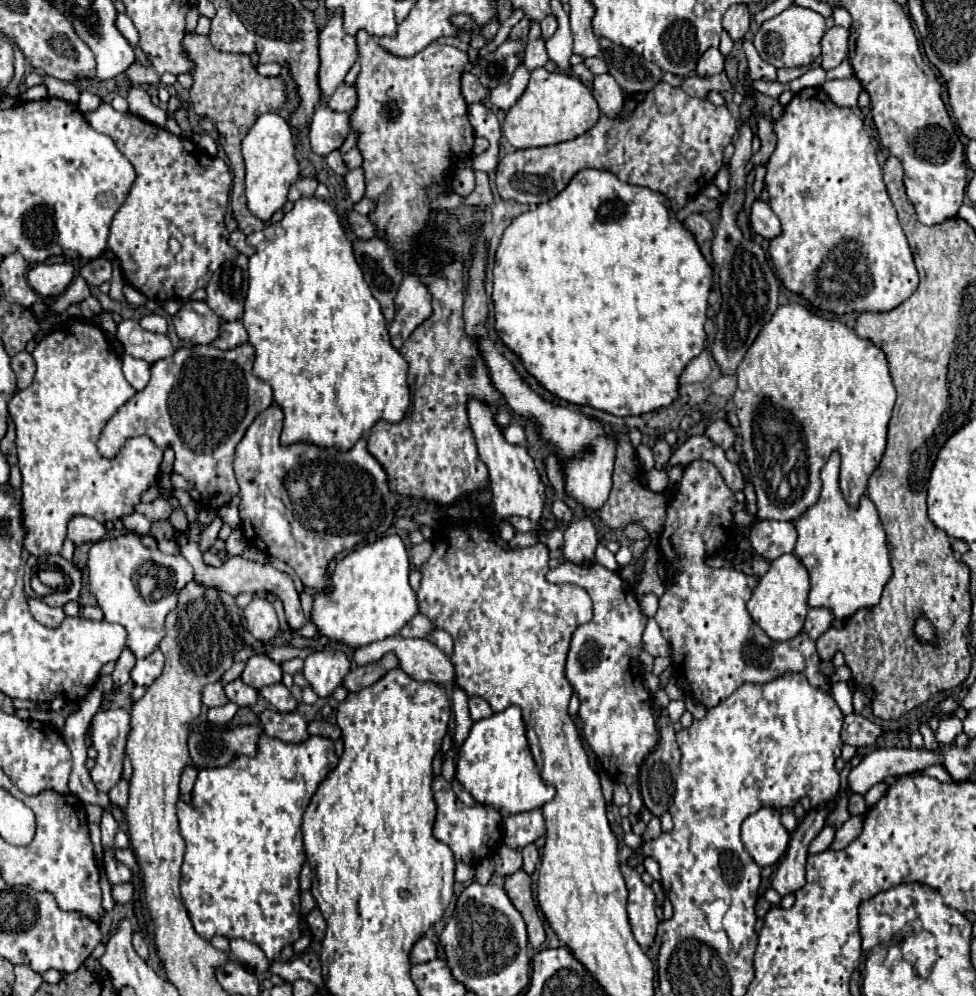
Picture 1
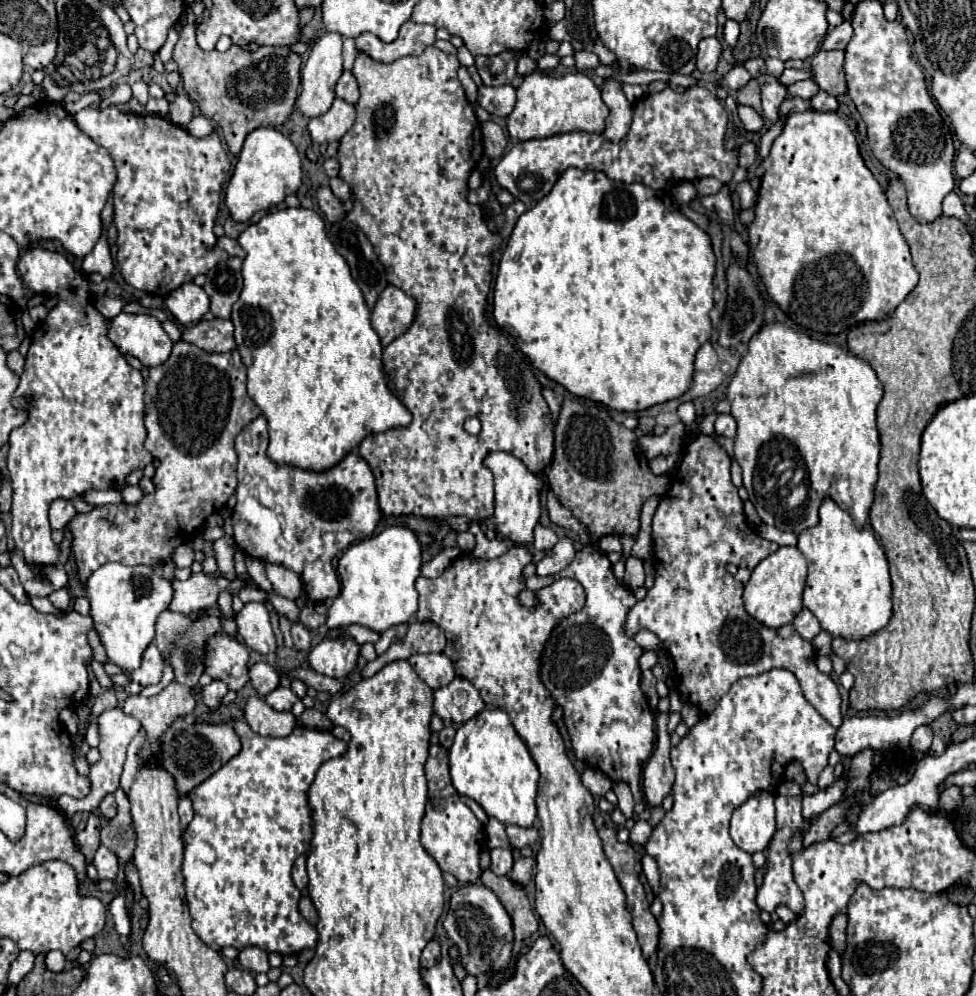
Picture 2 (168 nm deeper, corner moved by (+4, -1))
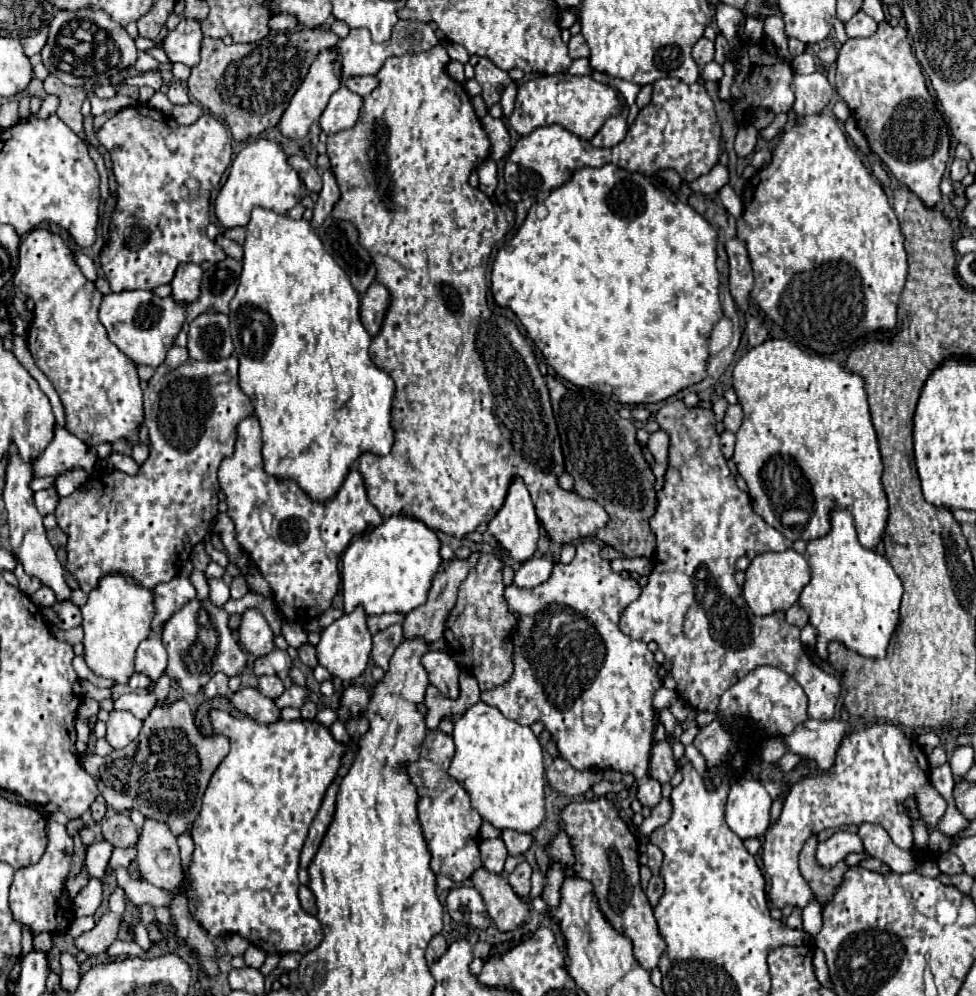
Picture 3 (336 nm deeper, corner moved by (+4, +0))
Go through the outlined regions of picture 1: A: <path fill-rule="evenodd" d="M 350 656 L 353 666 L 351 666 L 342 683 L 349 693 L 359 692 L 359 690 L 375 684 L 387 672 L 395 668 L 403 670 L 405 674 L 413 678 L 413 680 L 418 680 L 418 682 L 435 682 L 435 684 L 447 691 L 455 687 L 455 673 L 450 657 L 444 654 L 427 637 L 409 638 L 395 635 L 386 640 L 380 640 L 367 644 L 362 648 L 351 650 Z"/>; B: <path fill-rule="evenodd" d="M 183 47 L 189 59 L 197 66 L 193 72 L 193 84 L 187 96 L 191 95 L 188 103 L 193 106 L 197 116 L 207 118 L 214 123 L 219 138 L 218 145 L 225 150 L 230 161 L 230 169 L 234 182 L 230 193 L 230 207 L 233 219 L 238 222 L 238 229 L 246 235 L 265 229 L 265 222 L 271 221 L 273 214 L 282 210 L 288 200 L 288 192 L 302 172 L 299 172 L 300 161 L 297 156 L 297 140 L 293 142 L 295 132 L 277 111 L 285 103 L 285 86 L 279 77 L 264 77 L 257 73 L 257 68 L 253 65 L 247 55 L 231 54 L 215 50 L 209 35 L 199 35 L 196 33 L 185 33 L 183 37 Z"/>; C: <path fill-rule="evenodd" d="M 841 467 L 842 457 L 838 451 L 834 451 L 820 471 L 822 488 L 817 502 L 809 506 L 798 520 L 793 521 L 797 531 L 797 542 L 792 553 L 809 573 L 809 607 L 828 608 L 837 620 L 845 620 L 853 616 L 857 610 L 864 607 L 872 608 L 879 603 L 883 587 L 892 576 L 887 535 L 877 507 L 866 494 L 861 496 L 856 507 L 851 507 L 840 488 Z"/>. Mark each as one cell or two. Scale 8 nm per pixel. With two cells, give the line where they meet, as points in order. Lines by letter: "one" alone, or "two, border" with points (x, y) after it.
A: two, border (353, 665), (373, 663), (389, 652), (395, 657), (398, 667)
B: two, border (276, 112), (263, 113), (248, 130), (241, 143), (246, 205), (264, 222)
C: one

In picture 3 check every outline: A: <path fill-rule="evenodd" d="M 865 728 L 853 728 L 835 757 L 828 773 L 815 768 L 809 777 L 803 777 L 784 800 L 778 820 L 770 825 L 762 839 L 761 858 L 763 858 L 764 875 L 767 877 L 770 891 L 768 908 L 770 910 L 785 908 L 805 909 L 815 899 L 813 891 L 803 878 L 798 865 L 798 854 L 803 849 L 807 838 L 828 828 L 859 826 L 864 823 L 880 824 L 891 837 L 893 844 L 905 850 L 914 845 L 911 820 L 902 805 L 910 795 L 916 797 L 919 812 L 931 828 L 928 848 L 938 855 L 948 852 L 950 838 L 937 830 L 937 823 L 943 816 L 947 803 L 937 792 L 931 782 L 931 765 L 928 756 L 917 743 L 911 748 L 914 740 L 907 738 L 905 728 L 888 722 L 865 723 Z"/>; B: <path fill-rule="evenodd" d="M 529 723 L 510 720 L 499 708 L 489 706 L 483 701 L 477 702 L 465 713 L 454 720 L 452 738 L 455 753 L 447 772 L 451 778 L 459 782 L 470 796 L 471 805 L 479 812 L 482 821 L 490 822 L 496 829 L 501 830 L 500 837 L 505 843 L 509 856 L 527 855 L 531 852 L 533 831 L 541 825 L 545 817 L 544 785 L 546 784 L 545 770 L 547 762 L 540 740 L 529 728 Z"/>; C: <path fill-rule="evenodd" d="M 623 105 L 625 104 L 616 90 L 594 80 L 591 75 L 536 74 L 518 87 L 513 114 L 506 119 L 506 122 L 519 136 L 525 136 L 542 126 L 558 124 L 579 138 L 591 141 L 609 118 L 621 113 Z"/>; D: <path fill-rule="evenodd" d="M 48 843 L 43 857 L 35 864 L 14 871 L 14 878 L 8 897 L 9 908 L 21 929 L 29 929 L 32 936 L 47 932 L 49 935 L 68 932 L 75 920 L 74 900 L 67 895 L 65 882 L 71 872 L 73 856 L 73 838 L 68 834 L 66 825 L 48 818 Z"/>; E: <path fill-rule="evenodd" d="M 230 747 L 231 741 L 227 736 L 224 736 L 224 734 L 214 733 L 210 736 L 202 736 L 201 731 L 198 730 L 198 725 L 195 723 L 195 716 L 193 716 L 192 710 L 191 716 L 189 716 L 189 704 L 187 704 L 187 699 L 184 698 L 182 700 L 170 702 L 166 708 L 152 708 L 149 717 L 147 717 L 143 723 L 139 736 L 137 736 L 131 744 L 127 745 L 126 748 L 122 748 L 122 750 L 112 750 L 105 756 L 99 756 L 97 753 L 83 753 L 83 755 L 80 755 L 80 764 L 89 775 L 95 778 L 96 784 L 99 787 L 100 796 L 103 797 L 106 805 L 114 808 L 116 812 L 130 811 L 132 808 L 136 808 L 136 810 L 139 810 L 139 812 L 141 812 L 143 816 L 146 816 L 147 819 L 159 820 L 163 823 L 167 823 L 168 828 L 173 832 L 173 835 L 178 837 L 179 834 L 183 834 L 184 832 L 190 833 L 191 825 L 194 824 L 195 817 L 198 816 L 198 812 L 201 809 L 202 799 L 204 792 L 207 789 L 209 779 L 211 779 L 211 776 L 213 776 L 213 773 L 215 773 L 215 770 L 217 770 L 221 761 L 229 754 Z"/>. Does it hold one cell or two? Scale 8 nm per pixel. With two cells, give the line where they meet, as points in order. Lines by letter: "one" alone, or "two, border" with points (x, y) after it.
A: one
B: two, border (501, 830), (508, 828), (531, 833)
C: one
D: one
E: one

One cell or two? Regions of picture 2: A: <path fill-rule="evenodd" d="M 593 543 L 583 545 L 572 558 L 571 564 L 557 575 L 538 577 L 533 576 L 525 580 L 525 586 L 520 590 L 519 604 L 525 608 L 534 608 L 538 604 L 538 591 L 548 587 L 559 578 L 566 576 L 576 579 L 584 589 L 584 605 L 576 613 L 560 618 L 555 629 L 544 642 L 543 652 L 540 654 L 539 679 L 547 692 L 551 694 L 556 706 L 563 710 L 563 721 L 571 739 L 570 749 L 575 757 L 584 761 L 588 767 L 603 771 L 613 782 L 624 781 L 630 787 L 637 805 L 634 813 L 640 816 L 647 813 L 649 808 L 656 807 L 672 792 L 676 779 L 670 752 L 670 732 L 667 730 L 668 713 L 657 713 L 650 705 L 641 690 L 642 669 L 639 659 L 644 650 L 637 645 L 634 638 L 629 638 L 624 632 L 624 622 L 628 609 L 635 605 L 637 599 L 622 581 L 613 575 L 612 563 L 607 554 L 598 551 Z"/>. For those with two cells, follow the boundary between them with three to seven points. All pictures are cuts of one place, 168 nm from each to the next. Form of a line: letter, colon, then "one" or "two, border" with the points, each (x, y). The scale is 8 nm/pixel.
A: two, border (655, 715), (655, 741), (653, 749), (641, 769), (641, 790), (649, 807)

